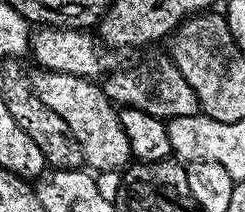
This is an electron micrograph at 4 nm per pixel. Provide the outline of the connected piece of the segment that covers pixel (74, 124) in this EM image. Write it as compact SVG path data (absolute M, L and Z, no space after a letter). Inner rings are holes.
M37 69L30 74L34 91L68 125L68 134L80 147L86 166L94 172L126 168L132 160L131 142L120 123L119 111L107 97L102 86L86 77L68 72ZM36 71L36 72L35 72Z

